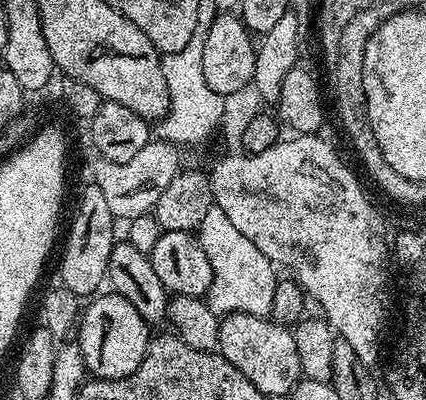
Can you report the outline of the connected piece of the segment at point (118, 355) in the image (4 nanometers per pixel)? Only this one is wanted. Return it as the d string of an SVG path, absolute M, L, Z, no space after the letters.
M115 293L104 294L97 294L89 302L93 303L83 308L78 320L78 342L82 349L84 369L89 376L98 379L130 377L130 373L142 365L142 357L146 357L150 325L142 313L138 313L138 309L126 301L126 297Z

